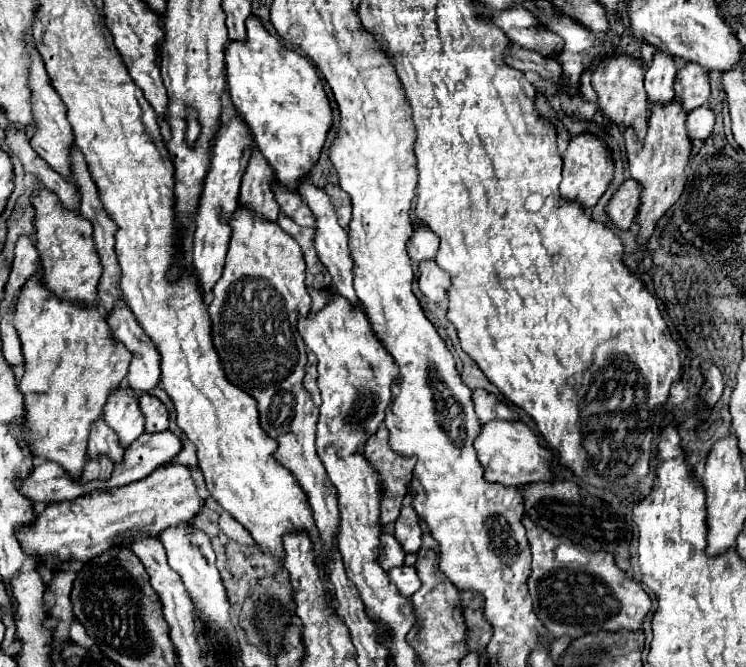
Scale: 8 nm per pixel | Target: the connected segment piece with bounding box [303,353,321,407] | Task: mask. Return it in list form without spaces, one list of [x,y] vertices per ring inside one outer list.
[[[309,353],[309,361],[307,361],[307,373],[303,377],[303,385],[305,389],[311,393],[315,407],[321,405],[321,393],[317,387],[317,357],[313,353]]]

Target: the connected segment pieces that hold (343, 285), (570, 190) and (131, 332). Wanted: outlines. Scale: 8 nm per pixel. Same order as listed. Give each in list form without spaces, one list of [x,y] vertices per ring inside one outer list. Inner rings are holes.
[[[301,181],[299,183],[299,195],[305,199],[305,203],[309,205],[309,209],[317,215],[317,233],[315,233],[315,249],[317,249],[317,255],[321,259],[321,263],[327,267],[327,271],[331,273],[333,277],[333,287],[335,291],[345,297],[349,301],[351,307],[357,307],[357,295],[353,291],[353,259],[351,259],[351,251],[349,251],[349,245],[347,245],[347,233],[339,227],[337,223],[337,217],[335,217],[335,209],[329,201],[329,195],[315,187],[313,183],[309,181]]]
[[[585,133],[577,135],[569,141],[567,151],[563,153],[563,181],[561,181],[561,195],[569,201],[581,203],[581,207],[597,205],[599,197],[607,191],[613,179],[613,155],[607,145],[603,145],[597,137]]]
[[[115,307],[107,317],[111,333],[117,341],[121,341],[131,353],[131,365],[127,373],[127,385],[135,391],[149,393],[159,385],[161,355],[153,341],[145,335],[141,325],[135,321],[129,307]]]

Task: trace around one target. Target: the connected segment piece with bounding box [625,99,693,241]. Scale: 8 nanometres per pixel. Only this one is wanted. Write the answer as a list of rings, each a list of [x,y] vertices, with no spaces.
[[[673,99],[667,105],[655,103],[651,107],[649,131],[647,131],[643,141],[637,139],[633,129],[625,129],[629,173],[631,173],[633,179],[637,179],[643,185],[641,207],[639,207],[639,215],[637,215],[639,239],[641,241],[647,241],[651,237],[657,221],[681,197],[681,193],[685,189],[685,183],[687,183],[685,167],[689,163],[689,155],[691,155],[691,149],[693,149],[693,141],[687,135],[685,119],[687,119],[687,113],[683,111],[681,103],[677,103],[677,99]]]

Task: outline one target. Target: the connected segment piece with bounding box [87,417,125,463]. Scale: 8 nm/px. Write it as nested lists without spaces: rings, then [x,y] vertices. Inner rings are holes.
[[[103,417],[97,419],[97,423],[93,423],[91,427],[91,435],[89,435],[89,447],[87,447],[89,457],[97,457],[97,455],[109,455],[113,463],[121,461],[121,455],[125,453],[125,449],[121,449],[117,433],[103,423]]]

